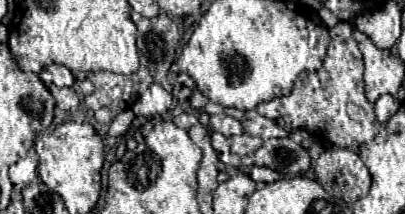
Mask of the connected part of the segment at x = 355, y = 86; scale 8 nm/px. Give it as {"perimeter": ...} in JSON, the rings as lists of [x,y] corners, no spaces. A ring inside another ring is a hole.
{"perimeter":[[[338,22],[330,28],[332,44],[328,46],[328,56],[324,66],[316,74],[308,74],[296,80],[292,92],[282,98],[260,104],[258,114],[278,122],[284,130],[304,128],[320,140],[328,140],[338,148],[358,150],[364,142],[374,140],[380,130],[380,122],[374,116],[374,106],[364,96],[362,82],[362,54],[352,38],[352,26],[348,22]]]}

